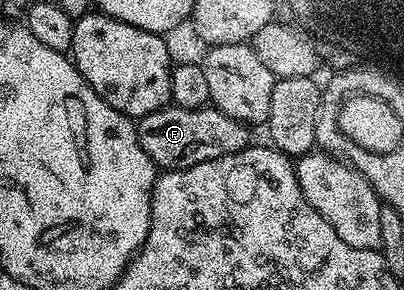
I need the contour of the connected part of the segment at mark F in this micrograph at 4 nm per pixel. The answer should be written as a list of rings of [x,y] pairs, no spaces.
[[[168,104],[157,112],[149,112],[138,119],[141,148],[164,171],[188,170],[193,164],[205,164],[205,160],[217,160],[233,152],[241,152],[252,145],[252,127],[208,104],[201,108],[181,108]]]

